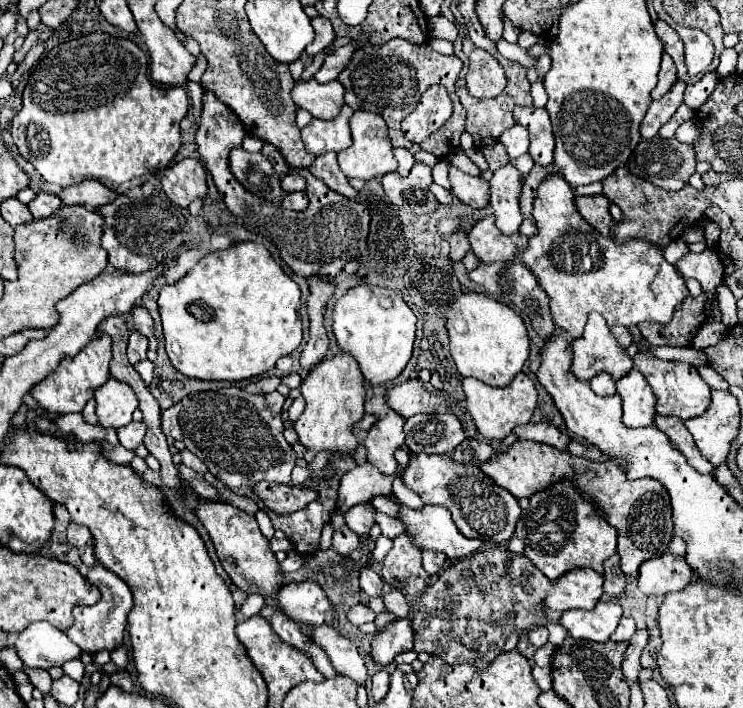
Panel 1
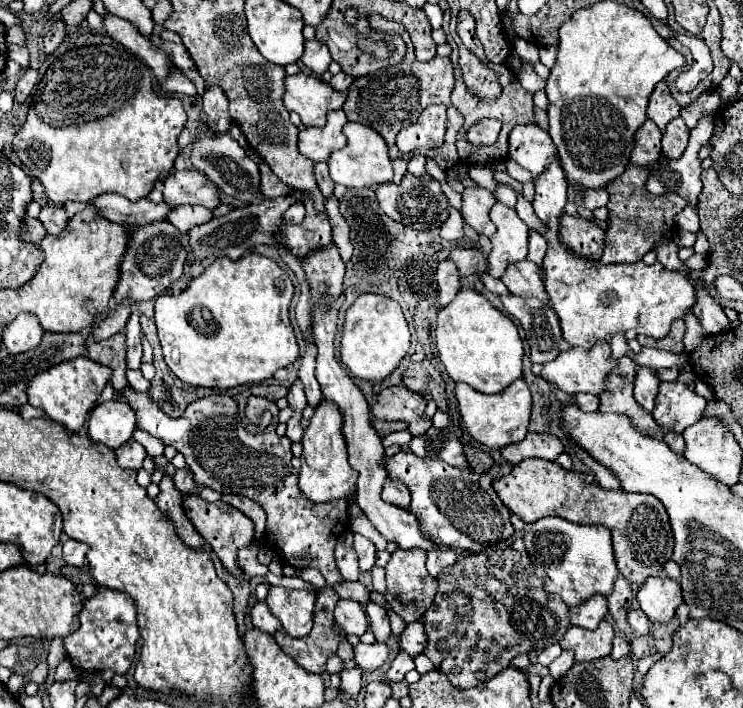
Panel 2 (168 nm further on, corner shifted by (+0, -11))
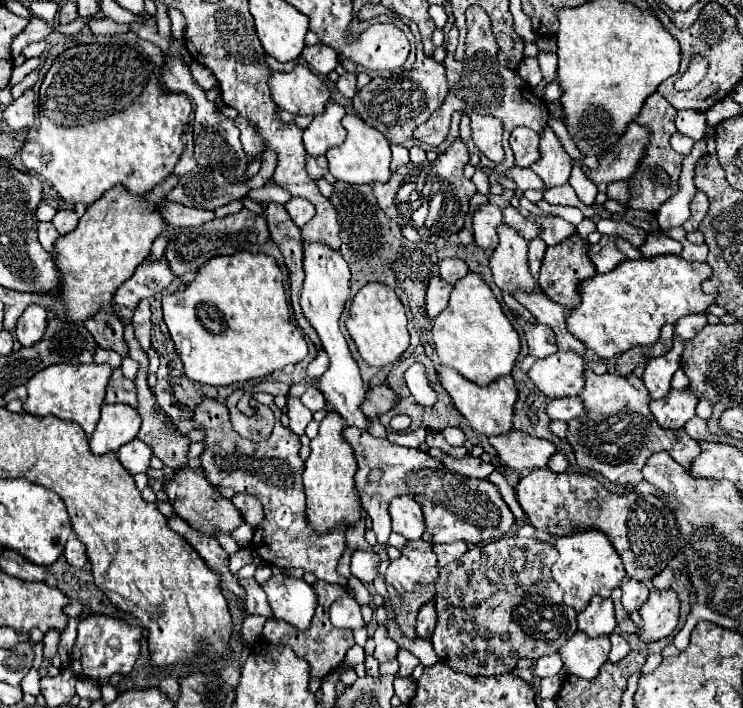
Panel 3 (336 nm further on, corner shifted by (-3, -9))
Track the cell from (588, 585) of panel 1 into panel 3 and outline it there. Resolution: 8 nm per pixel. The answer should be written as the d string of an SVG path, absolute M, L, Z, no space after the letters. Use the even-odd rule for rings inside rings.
M594 596L586 610L578 614L578 628L586 632L588 636L600 636L600 634L612 634L616 626L614 620L614 606L612 600Z

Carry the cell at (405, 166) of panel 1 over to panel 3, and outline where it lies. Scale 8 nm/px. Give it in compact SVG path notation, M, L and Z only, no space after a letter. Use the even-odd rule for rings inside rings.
M392 146L392 172L404 164L408 164L408 150L402 146Z

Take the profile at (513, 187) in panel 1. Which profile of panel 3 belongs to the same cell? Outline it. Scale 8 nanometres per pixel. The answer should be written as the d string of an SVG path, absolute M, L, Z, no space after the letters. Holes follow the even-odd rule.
M510 224L498 226L500 244L490 258L490 270L500 290L514 294L520 290L532 290L536 282L528 270L528 242Z

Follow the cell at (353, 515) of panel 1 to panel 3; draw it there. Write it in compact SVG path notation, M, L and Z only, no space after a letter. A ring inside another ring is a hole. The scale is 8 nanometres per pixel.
M370 548L370 550L356 550L352 554L352 574L360 582L370 584L376 578L376 574L378 574L380 563L380 556L378 556L378 552L374 548Z

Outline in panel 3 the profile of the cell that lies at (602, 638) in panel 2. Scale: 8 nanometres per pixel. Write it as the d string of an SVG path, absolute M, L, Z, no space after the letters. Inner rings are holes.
M578 630L558 652L564 666L568 668L568 674L592 680L608 660L610 638L606 634L590 638L582 630Z

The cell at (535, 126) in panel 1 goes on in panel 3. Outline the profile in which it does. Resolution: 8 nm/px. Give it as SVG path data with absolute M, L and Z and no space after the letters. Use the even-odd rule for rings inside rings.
M514 128L510 136L510 148L514 152L516 166L530 168L540 160L540 134L528 128Z

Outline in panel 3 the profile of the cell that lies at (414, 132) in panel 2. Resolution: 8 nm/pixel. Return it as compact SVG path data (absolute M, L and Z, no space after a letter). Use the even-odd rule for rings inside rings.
M470 6L466 10L466 24L468 24L468 34L466 34L466 58L464 58L464 67L462 62L455 60L455 50L458 44L459 32L455 25L451 27L446 36L447 54L444 59L446 75L450 83L450 94L444 100L440 108L436 112L432 112L430 120L426 120L424 124L418 125L414 130L414 138L418 138L420 142L426 142L430 146L438 146L447 137L450 116L454 110L464 112L462 124L460 124L460 136L462 142L468 146L470 154L478 154L480 156L480 166L488 166L494 168L498 164L494 164L492 160L484 158L480 154L480 150L472 144L470 140L470 112L476 114L488 114L488 116L496 116L504 122L504 150L506 150L506 158L508 158L508 138L510 138L510 130L514 130L516 126L530 126L532 130L544 130L546 122L548 122L548 110L546 110L546 102L534 94L534 90L518 76L516 70L510 70L506 66L500 66L500 62L496 60L496 42L492 38L492 30L490 30L490 18L488 14L480 8L480 6Z

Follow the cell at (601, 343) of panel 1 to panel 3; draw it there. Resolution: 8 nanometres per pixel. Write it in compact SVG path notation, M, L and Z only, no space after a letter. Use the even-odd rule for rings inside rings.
M558 350L548 358L536 360L528 370L528 376L534 380L538 390L554 400L562 396L578 396L584 388L584 372L588 368L596 374L606 372L602 362L594 362L592 358L572 350Z

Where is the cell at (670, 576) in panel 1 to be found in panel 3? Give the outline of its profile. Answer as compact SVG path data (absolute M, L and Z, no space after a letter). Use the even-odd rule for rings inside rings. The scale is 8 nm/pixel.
M650 590L650 598L640 608L640 616L644 626L638 630L638 638L642 642L652 642L666 638L676 626L680 618L680 600L674 590Z

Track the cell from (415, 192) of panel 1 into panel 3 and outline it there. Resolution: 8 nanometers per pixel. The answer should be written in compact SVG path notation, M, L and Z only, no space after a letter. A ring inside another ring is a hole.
M456 142L448 152L440 154L434 162L424 164L404 164L400 172L394 172L386 184L374 184L374 196L378 206L396 220L400 226L412 226L422 230L422 236L442 236L448 238L464 226L464 216L468 212L468 200L474 196L476 186L472 180L464 178L462 168L468 164L468 150L464 142Z

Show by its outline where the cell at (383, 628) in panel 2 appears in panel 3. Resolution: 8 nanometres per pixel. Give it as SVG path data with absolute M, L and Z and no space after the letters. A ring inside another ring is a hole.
M380 624L374 632L374 642L376 642L376 650L374 656L378 658L378 662L388 662L392 658L396 658L398 654L398 644L388 636L388 630L384 624Z

